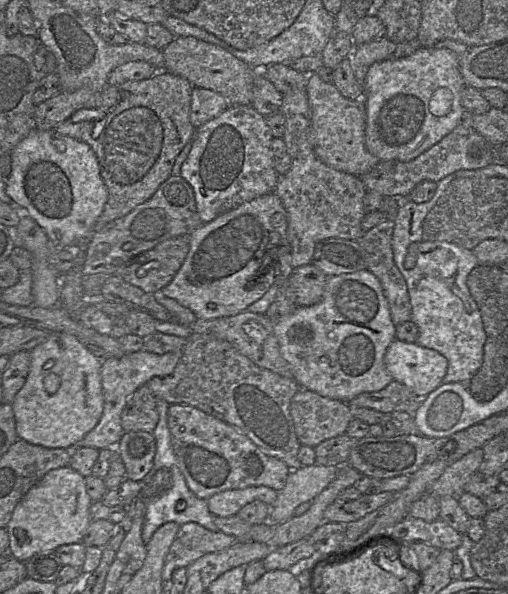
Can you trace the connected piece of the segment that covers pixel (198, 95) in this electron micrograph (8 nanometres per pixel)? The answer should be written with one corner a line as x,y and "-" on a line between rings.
194,87
191,93
190,121
199,128
228,108
229,103
220,93

